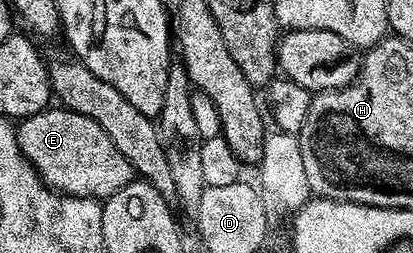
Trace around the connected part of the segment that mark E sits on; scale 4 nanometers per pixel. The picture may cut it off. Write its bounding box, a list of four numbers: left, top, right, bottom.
[16,107,134,199]

